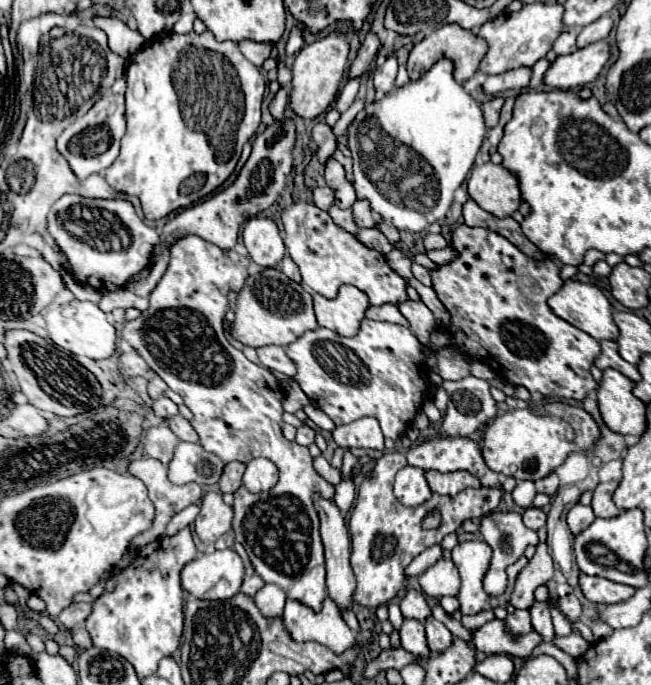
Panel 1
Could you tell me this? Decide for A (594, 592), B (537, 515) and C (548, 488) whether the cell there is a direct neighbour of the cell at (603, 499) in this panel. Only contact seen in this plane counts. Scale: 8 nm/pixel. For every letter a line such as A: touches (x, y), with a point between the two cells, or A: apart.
A: apart
B: apart
C: apart

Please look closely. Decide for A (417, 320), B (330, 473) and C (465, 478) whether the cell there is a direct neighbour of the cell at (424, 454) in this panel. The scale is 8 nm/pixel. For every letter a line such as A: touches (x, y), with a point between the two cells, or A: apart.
A: apart
B: apart
C: touches (456, 471)

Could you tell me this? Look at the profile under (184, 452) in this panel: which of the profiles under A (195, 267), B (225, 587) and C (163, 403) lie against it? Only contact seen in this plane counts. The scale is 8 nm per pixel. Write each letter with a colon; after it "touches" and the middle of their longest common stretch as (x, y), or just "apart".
A: touches (211, 453)
B: apart
C: apart

